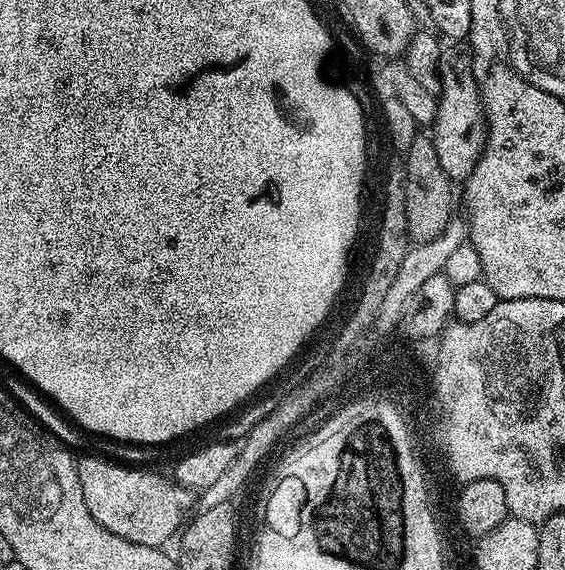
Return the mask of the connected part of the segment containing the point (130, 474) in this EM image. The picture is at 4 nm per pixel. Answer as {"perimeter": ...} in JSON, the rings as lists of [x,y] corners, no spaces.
{"perimeter":[[[85,457],[77,461],[79,487],[83,487],[83,503],[87,503],[87,511],[91,511],[107,531],[131,543],[152,549],[164,546],[163,543],[172,536],[174,538],[182,528],[183,517],[190,512],[192,492],[170,478],[167,480],[157,473],[148,473],[148,468],[118,464],[101,457]]]}

